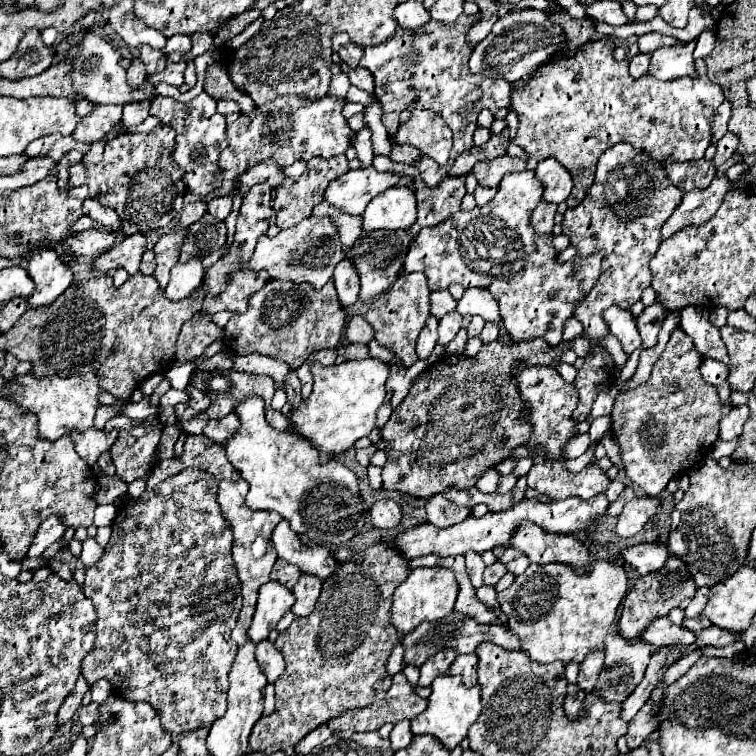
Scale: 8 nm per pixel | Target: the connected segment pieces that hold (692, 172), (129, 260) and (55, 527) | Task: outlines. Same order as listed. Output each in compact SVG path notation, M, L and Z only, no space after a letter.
M688 160L688 162L664 162L666 176L674 186L678 186L682 192L690 192L694 188L706 188L710 186L716 168L712 160Z
M144 234L126 236L116 242L110 250L102 252L92 260L92 268L98 272L108 272L116 268L128 270L128 274L136 274L140 270L140 258L144 254Z
M50 516L50 518L46 518L46 520L42 522L42 526L38 528L38 532L36 532L32 544L30 544L28 558L42 556L44 550L46 550L52 542L56 542L58 538L62 538L64 530L66 530L66 526L64 526L62 518L58 518L58 516Z

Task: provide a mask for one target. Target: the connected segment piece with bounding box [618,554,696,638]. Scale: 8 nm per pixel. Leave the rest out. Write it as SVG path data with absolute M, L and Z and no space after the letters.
M670 554L666 560L666 566L662 566L662 570L650 572L646 576L642 576L640 580L636 580L634 588L628 592L626 600L624 600L624 612L622 618L618 622L618 632L624 638L638 638L642 634L642 630L658 616L668 616L668 612L676 606L688 606L688 602L694 598L696 594L696 586L694 586L694 578L690 578L690 572L686 570L686 564Z

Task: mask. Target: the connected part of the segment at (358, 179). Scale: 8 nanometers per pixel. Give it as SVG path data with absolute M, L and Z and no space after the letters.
M350 170L342 178L330 182L326 202L342 208L348 214L362 214L372 198L398 184L402 174L370 170Z

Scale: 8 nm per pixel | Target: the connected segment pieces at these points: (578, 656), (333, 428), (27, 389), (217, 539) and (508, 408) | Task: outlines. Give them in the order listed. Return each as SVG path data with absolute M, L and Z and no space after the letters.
M592 560L588 566L586 574L576 574L574 568L564 566L564 564L548 564L548 566L538 566L530 564L524 574L514 578L514 584L498 594L500 608L508 616L508 626L518 634L522 650L530 654L532 660L540 664L550 664L550 662L582 662L590 652L594 650L604 650L604 638L614 630L614 618L616 610L626 596L628 588L628 578L624 570L616 564L604 562L604 560Z
M378 358L366 360L346 360L342 364L320 366L312 364L314 388L308 398L304 398L298 408L290 412L292 430L312 442L322 454L322 462L336 458L354 446L362 436L368 436L376 422L378 408L390 400L392 392L386 388L390 366Z
M34 374L18 376L12 380L12 384L20 384L20 392L12 392L8 396L10 402L18 404L22 414L36 414L38 416L38 436L46 438L50 442L56 442L60 436L70 434L74 430L86 430L94 422L94 412L98 410L98 378L94 374L84 376L70 376L70 378L58 378L58 376L42 376L36 378Z
M186 468L180 474L164 480L162 484L148 488L140 498L130 498L118 508L118 516L112 524L112 538L108 546L104 548L102 558L86 568L86 580L84 580L84 594L92 600L96 612L98 612L98 632L96 632L96 646L94 650L84 658L82 662L82 674L88 682L96 682L100 678L106 678L116 694L130 702L148 702L162 720L164 730L172 736L194 732L198 728L210 728L220 716L226 712L226 692L228 692L228 672L236 658L238 644L232 640L232 630L238 620L238 610L242 608L242 594L240 594L240 582L238 582L238 570L234 570L234 560L230 558L230 546L234 546L234 536L230 534L230 524L226 518L222 518L222 510L216 500L216 480L210 478L210 474L204 474L202 470Z
M544 338L514 344L494 340L482 344L480 352L472 358L464 354L440 358L436 364L426 368L382 428L382 440L386 442L388 454L388 462L382 468L382 490L410 494L414 498L428 498L450 488L472 488L486 470L510 458L516 446L524 446L530 440L530 422L518 420L522 418L522 410L526 410L526 406L522 406L522 400L518 396L518 382L514 382L514 362L558 368L562 364L562 354L570 348L572 342L550 346Z

